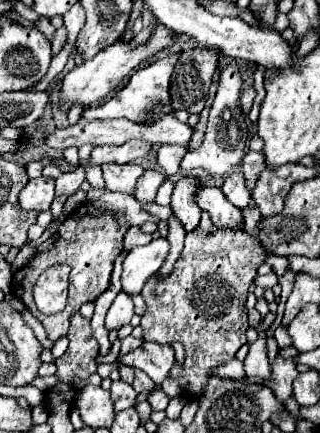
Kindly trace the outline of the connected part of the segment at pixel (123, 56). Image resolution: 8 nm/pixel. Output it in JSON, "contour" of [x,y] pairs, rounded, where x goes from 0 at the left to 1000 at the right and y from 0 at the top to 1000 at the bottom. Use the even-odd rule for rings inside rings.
{"contour":[[[497,58],[497,62],[478,72],[472,90],[466,90],[453,104],[434,104],[428,113],[409,113],[397,99],[366,95],[366,99],[341,104],[334,113],[309,118],[291,136],[266,141],[259,150],[234,150],[234,155],[228,155],[209,173],[197,173],[197,182],[191,182],[191,187],[197,187],[197,201],[191,201],[191,210],[184,210],[184,256],[203,256],[203,261],[209,261],[209,256],[222,256],[228,242],[253,242],[253,247],[266,252],[266,247],[284,247],[291,238],[322,233],[328,224],[341,224],[341,219],[366,206],[372,187],[378,187],[397,169],[409,169],[453,132],[472,132],[472,127],[484,127],[491,118],[528,109],[528,104],[541,99],[541,81],[547,81],[547,76],[541,76],[534,67]]]}

